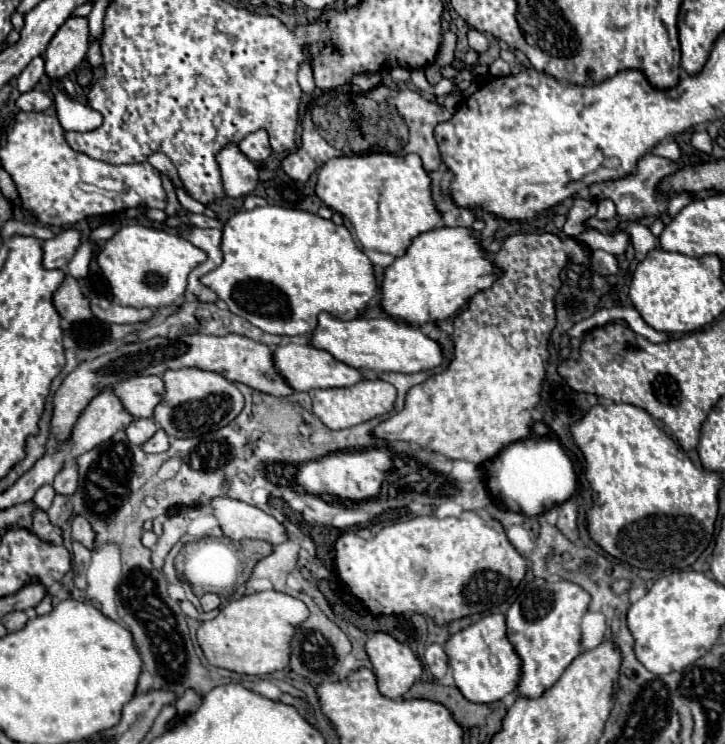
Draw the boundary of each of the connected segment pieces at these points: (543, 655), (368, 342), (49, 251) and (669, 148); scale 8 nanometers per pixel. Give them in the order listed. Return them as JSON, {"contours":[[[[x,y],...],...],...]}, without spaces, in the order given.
{"contours":[[[[535,578],[525,584],[521,598],[507,610],[507,634],[521,656],[521,682],[517,692],[527,698],[541,696],[561,678],[573,658],[581,652],[581,618],[587,612],[591,596],[575,582],[549,582]]],[[[321,314],[317,332],[313,332],[311,336],[311,344],[331,352],[339,362],[373,372],[413,374],[413,372],[433,370],[443,364],[443,350],[439,342],[423,334],[419,326],[395,318],[339,320],[333,318],[331,314]]],[[[65,228],[51,240],[43,242],[43,266],[45,268],[65,268],[73,258],[81,242],[81,232],[77,228]]],[[[659,142],[651,152],[669,160],[677,160],[681,156],[681,146],[677,142]]]]}

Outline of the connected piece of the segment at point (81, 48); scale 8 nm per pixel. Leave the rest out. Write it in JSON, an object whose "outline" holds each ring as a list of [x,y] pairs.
{"outline":[[[71,16],[57,30],[45,50],[45,72],[59,80],[75,70],[89,50],[89,24],[85,16]]]}

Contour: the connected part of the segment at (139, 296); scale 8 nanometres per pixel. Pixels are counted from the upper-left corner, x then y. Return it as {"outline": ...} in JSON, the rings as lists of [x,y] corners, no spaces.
{"outline":[[[137,222],[121,226],[97,256],[97,264],[101,266],[113,296],[119,304],[131,308],[165,308],[173,304],[183,296],[189,272],[205,260],[205,250],[193,246],[189,240]]]}

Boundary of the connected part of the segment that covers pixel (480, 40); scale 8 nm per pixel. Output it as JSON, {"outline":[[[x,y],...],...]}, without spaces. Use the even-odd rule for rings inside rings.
{"outline":[[[471,28],[469,34],[467,34],[467,38],[469,38],[469,48],[475,50],[477,54],[485,54],[489,50],[489,40],[487,40],[485,34],[481,34],[481,32],[477,32],[477,30]]]}

